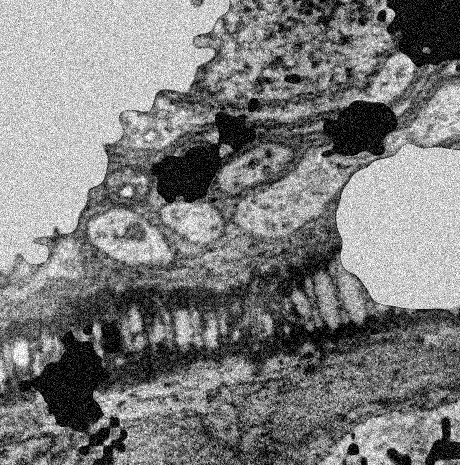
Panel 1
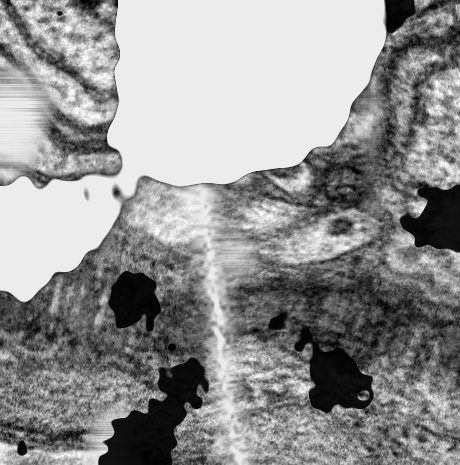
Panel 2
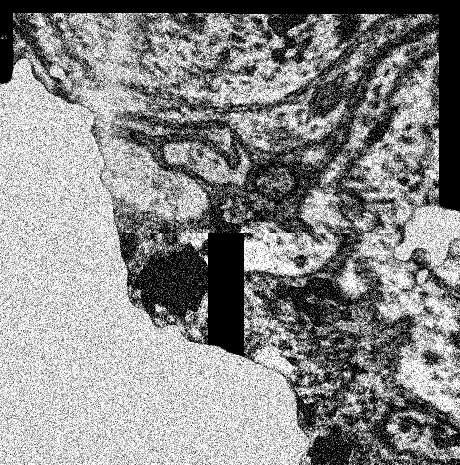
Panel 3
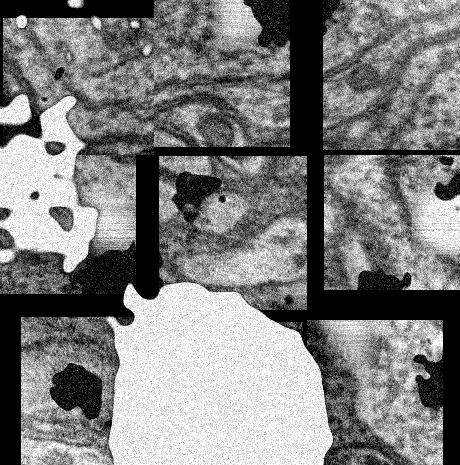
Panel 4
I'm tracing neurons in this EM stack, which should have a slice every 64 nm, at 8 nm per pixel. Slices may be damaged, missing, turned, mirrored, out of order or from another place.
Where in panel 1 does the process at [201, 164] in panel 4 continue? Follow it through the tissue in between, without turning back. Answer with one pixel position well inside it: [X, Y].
[262, 163]

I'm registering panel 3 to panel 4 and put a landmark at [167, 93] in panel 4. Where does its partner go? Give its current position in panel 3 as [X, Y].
[204, 114]

